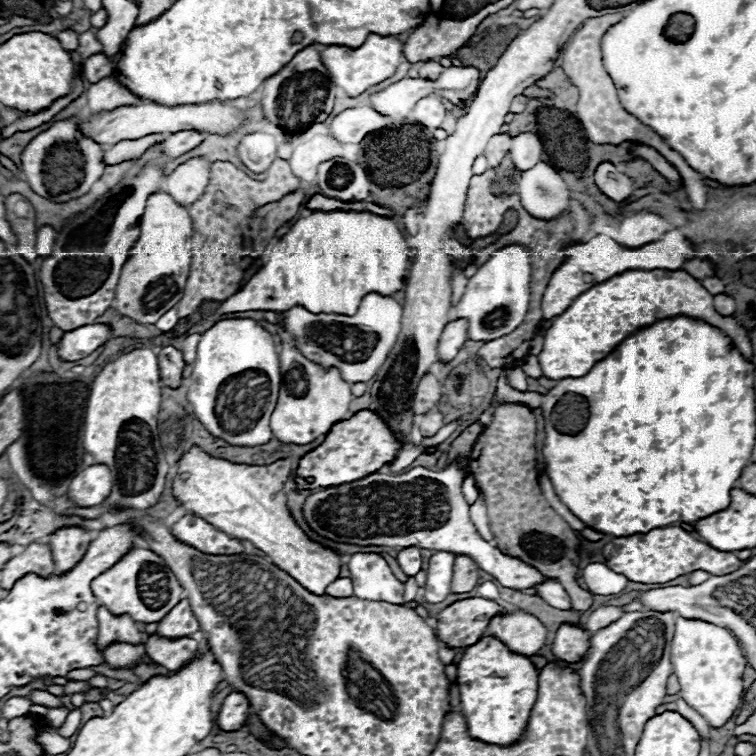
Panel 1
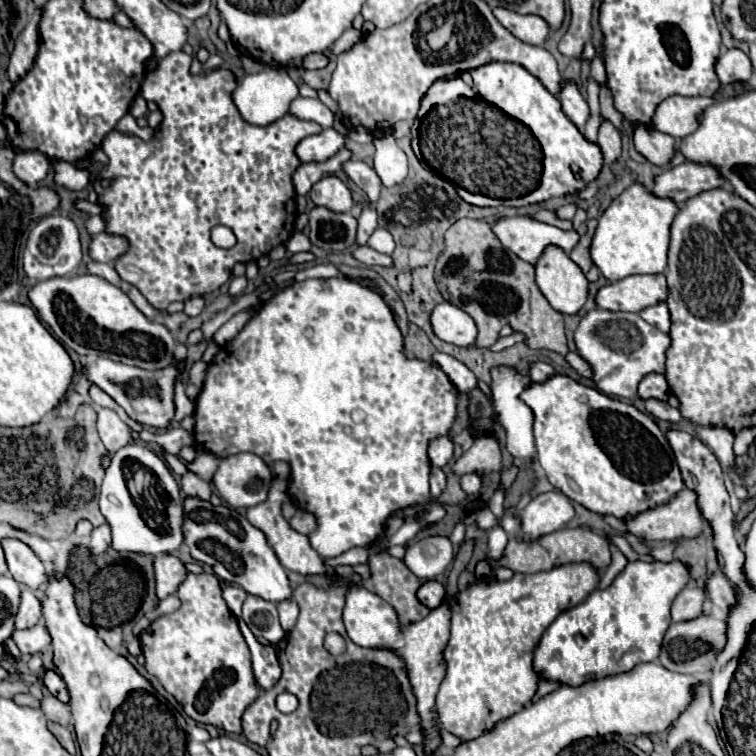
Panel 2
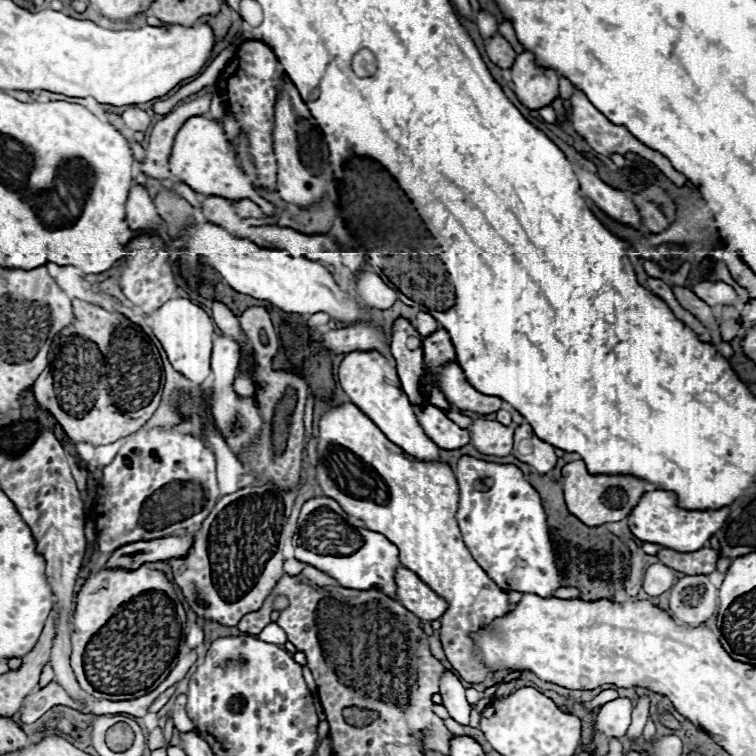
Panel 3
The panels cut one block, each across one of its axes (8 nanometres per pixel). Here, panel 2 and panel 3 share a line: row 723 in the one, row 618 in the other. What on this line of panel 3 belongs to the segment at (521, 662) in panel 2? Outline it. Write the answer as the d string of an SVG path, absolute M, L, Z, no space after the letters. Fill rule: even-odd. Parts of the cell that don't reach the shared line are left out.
M352 402L340 404L328 410L320 418L318 456L320 456L320 462L316 466L316 472L318 472L316 478L322 492L334 498L346 514L358 516L360 520L364 520L368 530L384 534L394 546L398 546L400 564L412 570L414 574L418 574L422 582L426 582L438 596L442 596L448 602L448 610L440 618L442 622L440 640L442 640L446 658L452 664L452 668L460 674L462 680L472 682L472 684L484 682L490 668L484 666L480 658L480 650L476 648L476 642L472 640L472 636L482 628L490 628L496 618L502 618L508 612L512 612L512 604L508 600L508 594L486 576L486 572L476 564L476 560L472 558L472 554L462 542L458 522L456 522L458 484L456 484L456 476L452 468L446 462L426 464L422 460L416 460L414 456L408 456L402 448L392 444L380 432L380 428L376 428L376 424L372 424L372 420L364 412L360 412L360 408L356 408ZM338 446L350 450L368 470L358 470L358 464L350 462L352 454L338 454Z

